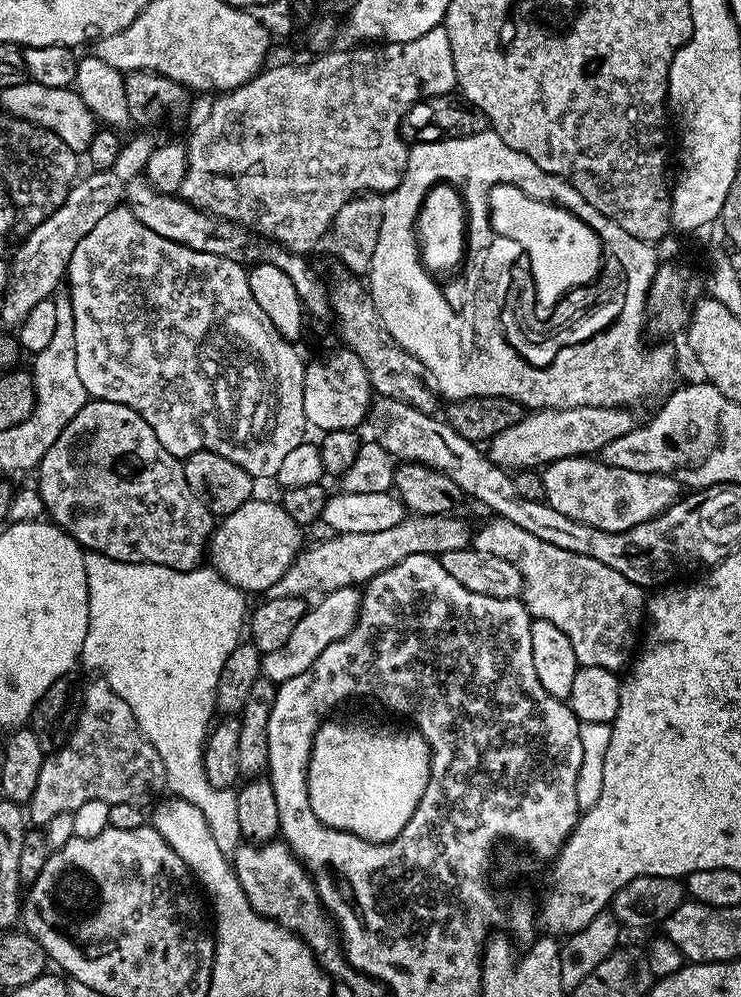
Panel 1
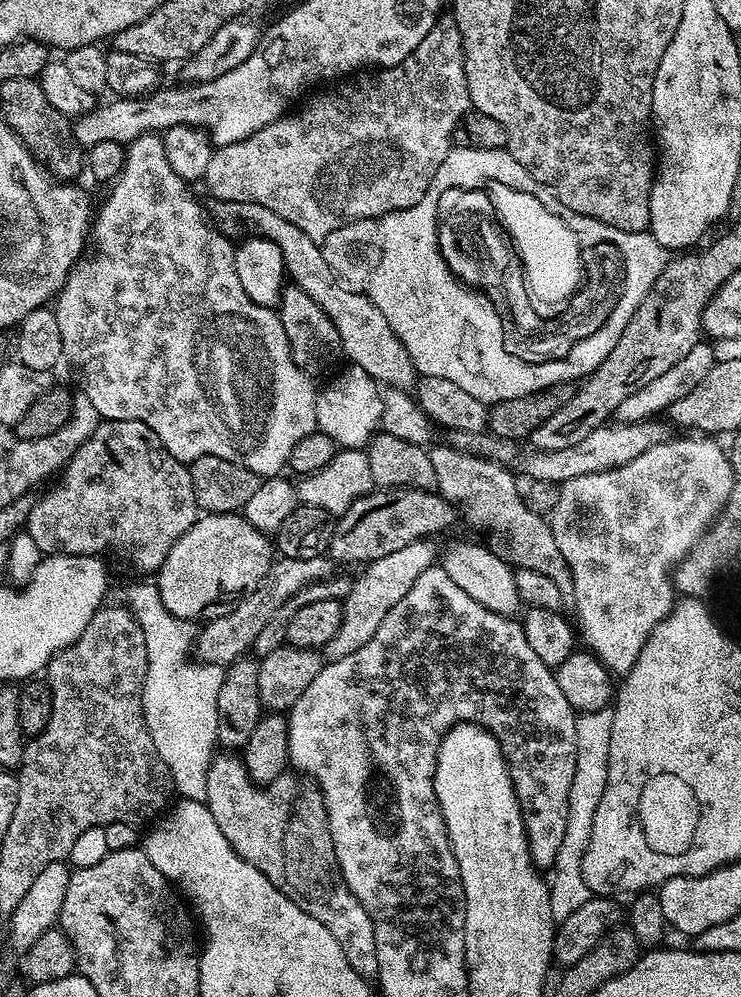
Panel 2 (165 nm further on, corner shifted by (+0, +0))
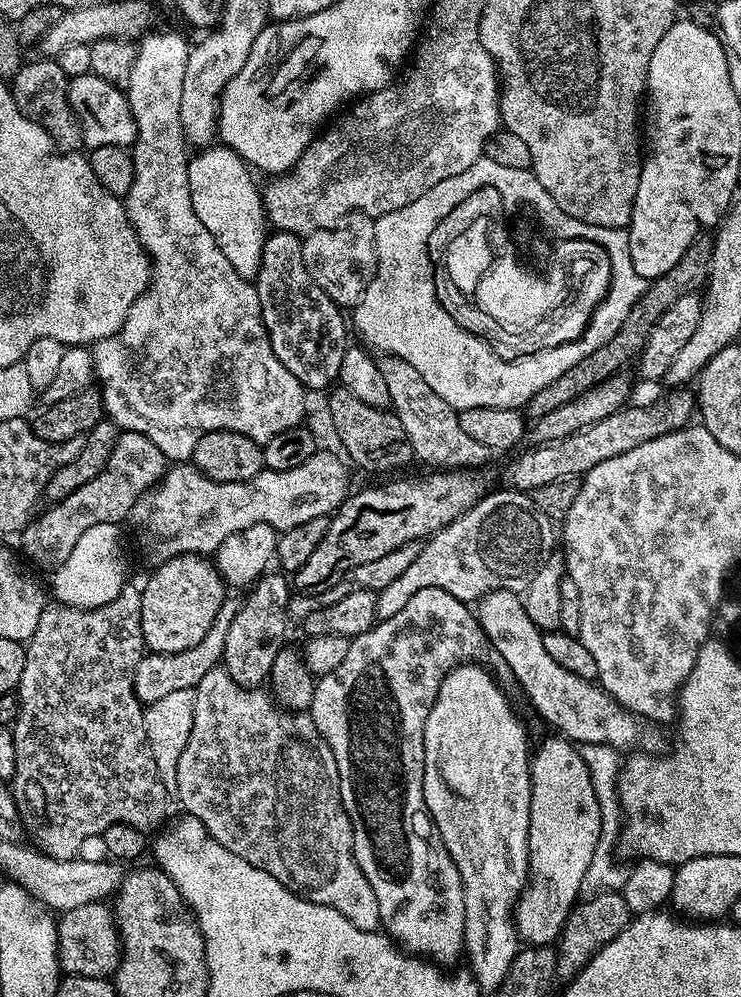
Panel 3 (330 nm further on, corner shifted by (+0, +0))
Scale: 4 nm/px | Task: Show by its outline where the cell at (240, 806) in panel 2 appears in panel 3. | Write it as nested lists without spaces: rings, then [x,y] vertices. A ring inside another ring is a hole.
[[[222,666],[210,670],[210,674],[206,674],[206,678],[202,678],[202,682],[196,684],[192,697],[194,726],[190,726],[190,742],[186,742],[186,750],[182,750],[182,758],[178,758],[178,774],[174,789],[175,799],[177,796],[181,806],[184,807],[181,809],[187,815],[198,818],[198,822],[202,822],[202,826],[206,826],[208,833],[222,846],[226,846],[226,850],[238,854],[256,868],[266,870],[266,874],[282,882],[282,886],[286,886],[303,900],[338,910],[338,914],[342,914],[342,918],[350,918],[350,922],[354,922],[358,930],[377,931],[380,928],[378,898],[374,898],[374,890],[370,882],[366,882],[366,874],[362,874],[362,866],[358,866],[354,858],[354,830],[342,802],[338,762],[334,762],[334,750],[330,750],[326,738],[322,738],[318,726],[314,726],[311,715],[308,712],[290,712],[286,708],[281,708],[272,699],[271,691],[263,687],[243,688],[241,684],[234,682],[234,678]]]

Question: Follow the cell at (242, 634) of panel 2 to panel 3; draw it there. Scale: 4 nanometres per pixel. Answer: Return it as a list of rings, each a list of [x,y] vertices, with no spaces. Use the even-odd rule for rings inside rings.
[[[226,598],[222,602],[210,630],[206,630],[206,638],[202,638],[202,642],[198,642],[198,646],[194,646],[190,650],[182,650],[178,654],[154,652],[143,656],[138,662],[138,670],[135,671],[132,687],[136,691],[141,705],[147,706],[158,702],[161,698],[166,698],[166,694],[174,694],[174,690],[195,689],[196,684],[202,682],[202,678],[206,678],[206,674],[210,674],[210,670],[223,661],[226,650],[226,630],[230,630],[230,622],[234,622],[234,614],[238,614],[239,609],[239,599]]]

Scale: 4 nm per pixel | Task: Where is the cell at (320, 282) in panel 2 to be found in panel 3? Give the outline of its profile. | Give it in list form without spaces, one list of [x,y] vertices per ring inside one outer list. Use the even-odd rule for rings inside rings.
[[[385,355],[379,361],[382,378],[386,378],[386,390],[391,411],[396,413],[402,422],[402,430],[406,430],[406,438],[410,438],[413,457],[424,464],[433,464],[436,470],[476,470],[490,459],[490,453],[482,442],[470,438],[462,431],[460,412],[451,408],[430,386],[426,386],[426,378],[410,366],[410,362],[400,360],[397,356]]]

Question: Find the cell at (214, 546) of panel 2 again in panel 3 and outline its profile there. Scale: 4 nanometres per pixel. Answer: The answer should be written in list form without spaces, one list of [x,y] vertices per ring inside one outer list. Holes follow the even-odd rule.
[[[203,555],[176,556],[164,564],[155,565],[148,585],[142,588],[142,638],[144,647],[149,653],[178,654],[182,650],[190,650],[206,638],[206,630],[214,622],[222,602],[226,599],[226,586],[216,569],[215,563]]]

